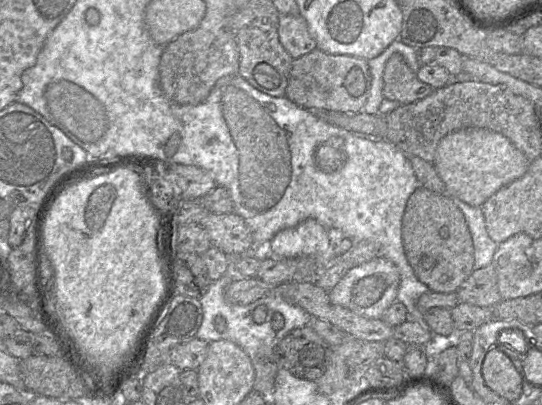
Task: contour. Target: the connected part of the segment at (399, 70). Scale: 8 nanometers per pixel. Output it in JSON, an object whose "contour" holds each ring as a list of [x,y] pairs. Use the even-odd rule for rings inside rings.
{"contour":[[[401,54],[391,55],[383,71],[382,93],[385,99],[406,105],[425,98],[433,90],[430,85],[418,79]]]}

